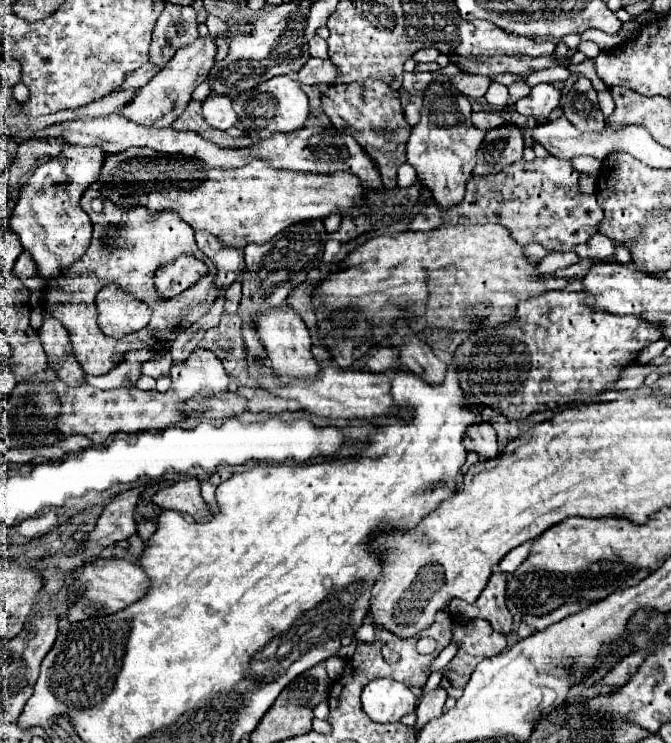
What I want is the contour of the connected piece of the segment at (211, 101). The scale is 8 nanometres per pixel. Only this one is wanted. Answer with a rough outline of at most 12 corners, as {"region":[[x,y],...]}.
{"region":[[209,95],[201,103],[205,121],[227,131],[237,125],[231,99]]}

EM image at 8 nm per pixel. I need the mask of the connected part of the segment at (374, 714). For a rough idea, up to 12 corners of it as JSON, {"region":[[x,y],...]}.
{"region":[[393,679],[371,681],[363,711],[377,723],[413,713],[417,697]]}

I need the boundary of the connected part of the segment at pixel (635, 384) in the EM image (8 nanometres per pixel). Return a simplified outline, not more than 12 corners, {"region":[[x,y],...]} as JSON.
{"region":[[631,365],[629,373],[619,377],[615,389],[639,389],[649,367]]}

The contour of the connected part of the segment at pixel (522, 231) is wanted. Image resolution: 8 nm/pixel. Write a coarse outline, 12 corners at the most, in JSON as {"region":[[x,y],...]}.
{"region":[[547,155],[471,177],[463,203],[411,231],[497,223],[521,245],[573,251],[603,211]]}

